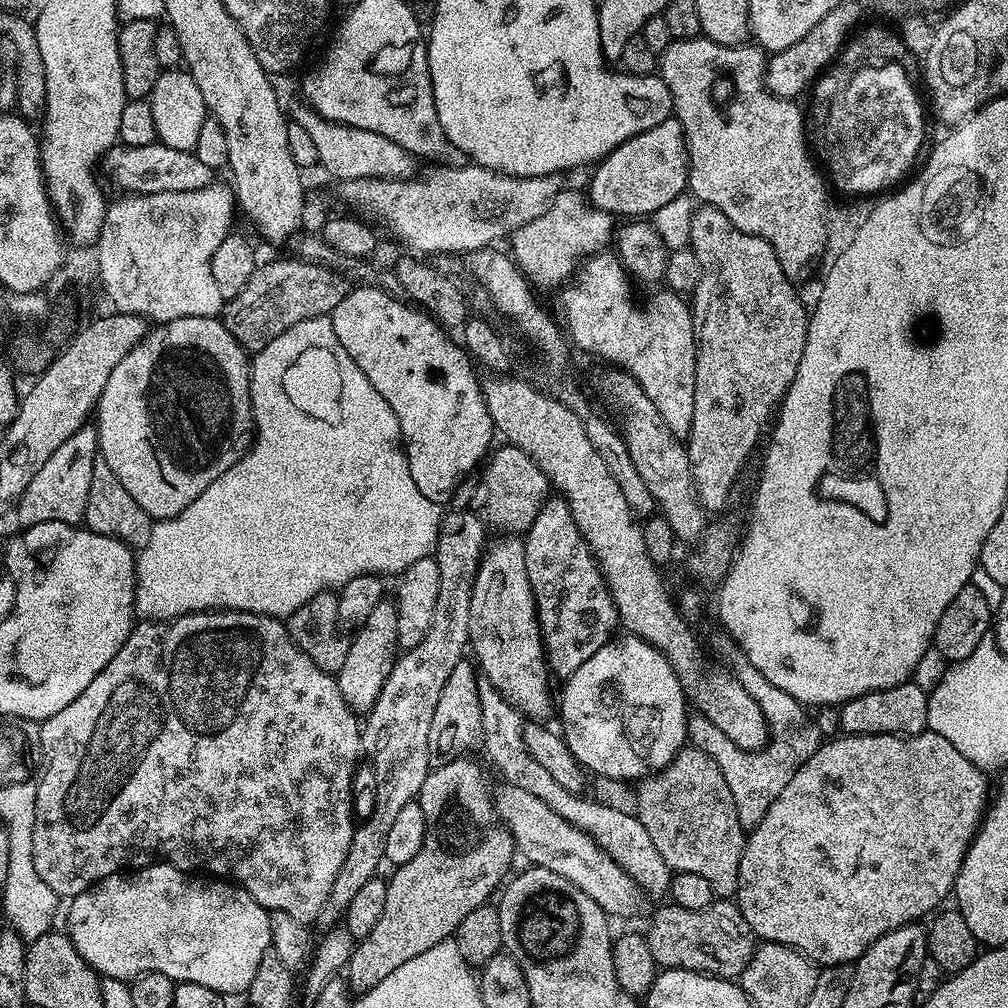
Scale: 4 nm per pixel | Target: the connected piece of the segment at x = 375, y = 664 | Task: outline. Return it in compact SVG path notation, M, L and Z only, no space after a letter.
M393 599L380 600L364 624L359 625L355 638L348 645L346 659L342 668L336 673L336 685L342 691L342 696L357 714L367 714L372 711L390 670L396 664L400 647L397 642L398 614Z

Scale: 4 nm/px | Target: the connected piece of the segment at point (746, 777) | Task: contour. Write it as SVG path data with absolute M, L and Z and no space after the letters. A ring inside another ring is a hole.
M720 634L716 640L716 648L728 659L727 667L738 678L738 682L742 682L746 694L750 694L750 698L754 698L754 702L762 710L768 723L768 742L759 750L740 748L734 742L730 742L730 738L726 738L726 734L722 734L722 730L718 730L714 722L699 714L687 717L687 739L718 764L723 777L726 778L726 785L733 794L741 826L745 830L751 830L760 825L774 798L782 794L786 782L790 782L796 771L817 752L822 737L809 709L799 704L790 694L786 694L784 688L774 686L774 682L770 682L761 672L754 670L748 656L731 636Z

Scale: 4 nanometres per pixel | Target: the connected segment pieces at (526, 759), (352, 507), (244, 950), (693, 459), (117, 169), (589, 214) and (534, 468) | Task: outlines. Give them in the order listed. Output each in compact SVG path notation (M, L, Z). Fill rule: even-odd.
M481 681L479 701L482 707L483 751L486 750L495 768L506 778L507 785L521 788L542 800L552 811L566 819L580 831L591 836L603 849L632 877L640 889L648 896L664 895L671 889L672 871L664 862L652 843L642 822L633 813L615 810L595 799L586 799L580 795L563 789L561 785L526 750L525 739L522 738L525 719L507 699L488 681Z
M315 316L309 320L298 322L294 326L290 326L290 330L278 334L278 338L274 338L274 342L270 342L270 346L266 346L261 352L257 352L251 357L250 371L252 374L252 381L250 382L252 422L254 425L254 439L251 448L248 449L246 455L239 462L234 466L230 466L230 470L226 470L226 474L222 474L222 478L214 478L214 482L210 482L210 486L206 486L206 490L202 490L202 494L198 494L198 498L194 498L194 502L190 502L190 506L186 506L186 510L182 510L182 514L172 516L169 520L155 521L152 525L150 542L146 542L146 546L139 549L136 556L136 610L144 620L167 622L176 620L179 616L185 616L191 612L211 612L213 610L256 612L259 616L287 618L291 616L294 610L298 610L306 602L310 602L310 598L314 598L319 592L339 590L344 587L346 582L350 582L352 578L358 578L359 576L380 576L381 574L385 574L384 572L402 574L414 562L433 555L436 547L436 539L440 533L440 521L442 519L441 505L430 502L430 498L426 498L426 494L422 494L422 490L418 490L413 476L410 475L410 466L408 465L408 459L404 453L400 438L398 418L394 418L394 410L390 410L390 402L386 402L386 398L382 398L382 394L378 394L378 390L374 390L374 386L370 386L370 378L366 378L366 374L362 374L362 370L358 370L354 358L350 358L350 354L346 354L346 350L342 350L342 346L338 342L338 334L334 334L334 326L331 319L328 316Z
M155 863L147 868L139 870L128 870L115 872L105 880L99 880L82 894L71 897L68 908L68 928L66 935L71 938L72 945L82 954L82 958L101 977L110 980L122 980L132 982L137 977L144 976L150 972L160 972L175 982L194 982L198 986L210 986L210 990L231 994L231 992L247 993L248 987L254 982L254 976L258 974L258 968L264 957L269 955L272 946L272 918L267 908L256 901L245 888L241 888L232 882L225 882L220 878L201 878L196 874L180 871L172 864Z
M700 206L692 213L690 222L690 236L692 238L691 249L698 258L698 286L696 291L691 293L690 307L692 310L692 321L694 322L694 334L696 335L696 381L694 382L694 422L690 426L686 437L686 447L690 458L690 470L694 478L694 486L698 490L700 505L705 513L720 512L728 504L728 499L732 496L732 487L736 484L736 479L740 476L740 471L748 464L748 459L752 456L752 451L756 448L756 443L760 440L760 435L765 435L770 421L775 417L781 400L788 393L788 387L794 382L794 374L798 374L798 366L802 362L802 354L806 350L806 334L808 333L809 309L804 309L804 304L800 301L800 296L796 293L797 285L789 280L782 270L780 260L776 257L775 250L762 238L754 234L746 234L722 214L722 210Z
M157 142L150 146L113 146L102 157L102 168L122 188L125 193L139 194L170 194L186 190L202 190L213 183L214 169L205 166L196 157L195 151L183 152L171 146Z
M561 190L552 200L552 205L534 222L526 222L526 226L517 228L510 237L510 255L516 262L516 267L525 273L533 285L541 284L544 288L559 289L572 279L577 268L598 252L605 251L613 243L614 233L618 224L608 212L598 210L591 204L583 191L568 192ZM539 256L549 256L552 268L543 272L536 268L532 260Z
M497 447L491 453L490 459L487 461L488 469L486 469L487 464L483 469L483 472L485 471L484 488L488 491L486 520L489 525L504 524L505 533L524 534L534 522L534 518L538 518L540 508L549 495L550 485L546 474L542 474L542 470L534 462L534 458L530 458L517 448L503 447L500 449Z

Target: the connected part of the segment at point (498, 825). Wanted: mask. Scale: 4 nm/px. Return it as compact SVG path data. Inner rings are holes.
M461 758L433 767L426 782L422 782L418 803L426 818L426 838L422 842L422 850L418 850L410 862L399 865L392 877L387 877L386 906L383 907L382 916L369 936L361 939L352 949L346 969L346 983L353 993L370 991L378 986L378 982L382 982L382 978L386 978L386 974L394 974L402 962L410 962L410 958L426 954L426 950L438 946L438 942L449 939L470 910L493 899L492 891L501 887L502 881L509 875L512 856L517 855L511 830L498 811L497 801L492 801L488 776L472 758Z

